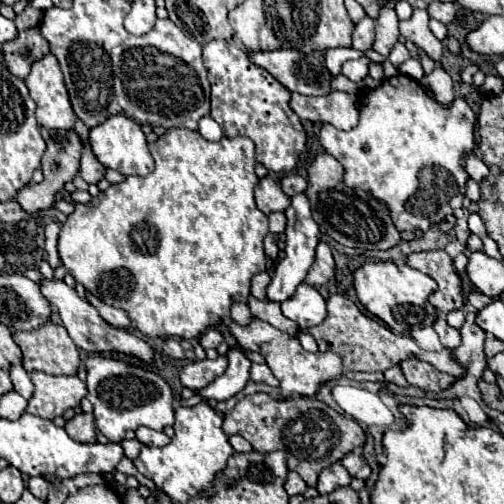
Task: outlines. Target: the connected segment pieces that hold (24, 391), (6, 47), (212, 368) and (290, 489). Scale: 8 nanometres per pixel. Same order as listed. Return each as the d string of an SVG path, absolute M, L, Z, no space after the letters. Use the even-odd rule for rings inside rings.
M11 367L9 375L11 375L11 381L13 381L15 391L17 391L21 397L31 399L31 395L33 395L33 383L31 383L31 379L29 379L29 373L27 373L23 367Z
M31 27L19 31L15 39L3 43L1 51L5 55L7 69L15 77L25 79L31 65L49 53L49 41L39 33L39 27Z
M221 355L217 357L215 361L211 359L205 359L205 361L195 361L195 363L187 363L181 373L179 373L179 379L181 379L181 385L191 389L191 391L199 391L203 387L207 387L215 377L223 375L223 371L227 369L227 359Z
M289 471L284 488L289 496L294 496L301 495L301 493L305 493L307 485L305 485L305 481L303 481L303 479L301 479L301 477L299 477L299 475L295 473L295 471Z

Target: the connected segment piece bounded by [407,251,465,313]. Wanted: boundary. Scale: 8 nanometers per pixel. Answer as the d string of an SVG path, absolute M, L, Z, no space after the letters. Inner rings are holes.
M421 251L421 253L411 253L407 257L407 265L427 273L433 277L439 285L437 293L429 297L431 305L441 311L441 313L451 313L455 309L463 309L465 299L463 299L463 287L461 287L461 277L453 267L451 257L445 251Z

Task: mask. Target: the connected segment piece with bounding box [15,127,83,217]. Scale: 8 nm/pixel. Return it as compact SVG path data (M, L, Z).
M41 127L41 135L45 139L45 155L41 161L41 169L43 169L43 181L37 183L35 187L23 187L19 189L19 193L15 195L15 201L21 205L21 209L35 217L39 211L45 209L53 209L55 207L55 197L63 191L65 183L73 181L77 171L79 171L79 157L81 157L81 149L83 149L83 139L75 133L75 129L69 131L55 131L55 129L43 129Z

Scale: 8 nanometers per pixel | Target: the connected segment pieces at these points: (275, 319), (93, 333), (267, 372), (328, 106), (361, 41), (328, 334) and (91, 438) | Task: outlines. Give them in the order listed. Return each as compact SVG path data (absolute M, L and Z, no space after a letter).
M255 297L247 299L247 305L253 313L253 317L259 317L261 321L267 321L269 325L277 327L279 331L285 331L289 335L297 335L299 333L299 325L295 325L291 319L287 319L281 311L279 303L271 303L271 301L259 301Z
M43 279L41 283L41 293L47 297L47 301L57 307L61 319L63 319L63 325L69 333L69 337L75 341L75 345L87 353L123 353L123 355L129 355L129 357L135 357L139 361L143 361L147 367L155 365L155 357L153 357L153 349L147 341L143 341L141 337L125 331L125 329L115 329L111 327L107 321L101 319L101 315L97 313L97 309L81 299L75 289L71 289L65 281L49 281L49 279Z
M253 363L253 367L251 367L251 381L261 381L261 383L267 383L267 385L271 385L271 387L277 387L277 385L279 385L279 381L277 381L275 375L271 373L271 369L267 369L265 363L263 363L263 365Z
M333 91L327 97L305 97L305 95L293 93L291 109L303 121L311 121L317 125L329 123L343 131L349 131L359 123L357 97L343 91Z
M365 17L361 23L357 23L353 31L353 49L367 51L371 49L373 39L375 39L375 23L371 17Z
M331 295L327 303L327 319L311 329L305 329L305 333L313 335L313 339L319 345L319 351L333 351L339 353L343 359L345 369L349 371L385 371L393 365L399 365L405 359L417 357L419 361L427 361L435 369L449 373L453 377L463 377L465 369L459 365L451 351L425 351L421 349L411 337L403 337L399 333L393 333L383 323L367 317L351 299L345 299L343 295Z
M77 413L71 421L67 421L65 431L73 441L79 441L79 443L95 443L97 441L93 413Z

